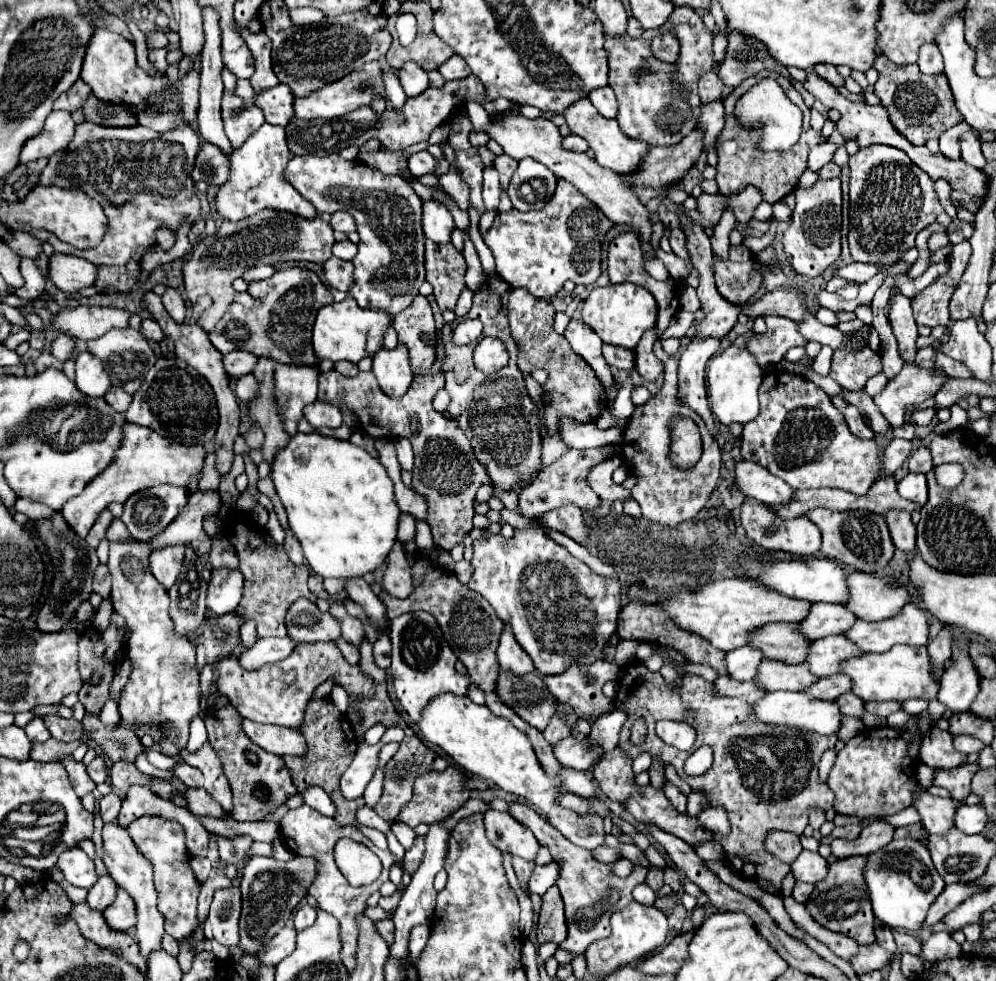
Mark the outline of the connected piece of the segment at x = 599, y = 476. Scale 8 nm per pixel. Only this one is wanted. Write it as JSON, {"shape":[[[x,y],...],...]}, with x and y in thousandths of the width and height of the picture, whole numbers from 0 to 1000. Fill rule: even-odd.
{"shape":[[[614,465],[610,469],[604,469],[602,473],[594,475],[588,483],[588,491],[590,495],[610,514],[618,512],[618,510],[629,510],[633,508],[633,499],[627,499],[622,493],[616,493],[614,489],[614,481],[624,475],[624,469],[622,465]]]}

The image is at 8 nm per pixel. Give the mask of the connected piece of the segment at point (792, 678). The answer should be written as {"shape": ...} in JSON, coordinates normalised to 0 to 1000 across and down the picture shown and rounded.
{"shape":[[[769,673],[761,679],[761,685],[757,689],[757,697],[765,701],[767,705],[777,703],[805,703],[815,697],[815,693],[821,693],[809,677],[781,677],[779,673]]]}

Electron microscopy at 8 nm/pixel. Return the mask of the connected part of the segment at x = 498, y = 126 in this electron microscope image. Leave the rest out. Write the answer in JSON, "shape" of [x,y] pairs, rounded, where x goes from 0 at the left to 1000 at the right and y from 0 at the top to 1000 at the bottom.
{"shape":[[[496,118],[494,126],[488,130],[488,137],[496,141],[510,159],[516,163],[524,161],[536,161],[538,165],[544,165],[558,181],[572,186],[582,198],[586,198],[592,206],[600,210],[600,214],[606,220],[612,220],[612,224],[624,226],[624,228],[635,228],[641,232],[641,241],[649,249],[651,257],[657,259],[653,251],[653,216],[649,210],[643,208],[643,204],[637,200],[635,192],[622,183],[622,179],[614,173],[604,171],[598,163],[592,163],[588,157],[578,157],[570,155],[564,151],[564,139],[560,130],[546,120],[526,120],[526,118]]]}

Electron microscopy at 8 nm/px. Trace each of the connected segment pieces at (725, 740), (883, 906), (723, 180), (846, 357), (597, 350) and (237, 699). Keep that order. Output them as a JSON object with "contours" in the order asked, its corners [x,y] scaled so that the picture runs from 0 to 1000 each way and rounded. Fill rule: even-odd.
{"contours":[[[[647,675],[631,677],[631,685],[627,685],[627,691],[620,695],[618,722],[629,724],[631,730],[622,744],[620,762],[635,775],[643,767],[651,767],[657,777],[663,775],[665,781],[675,779],[685,795],[711,813],[711,820],[715,824],[725,822],[733,836],[733,850],[717,852],[717,856],[725,860],[727,875],[747,895],[769,899],[775,905],[783,907],[785,897],[791,891],[791,881],[775,875],[767,866],[767,852],[771,846],[791,846],[797,850],[805,850],[811,842],[811,824],[815,820],[823,822],[825,826],[831,826],[835,822],[837,807],[833,807],[829,799],[823,799],[821,777],[829,765],[837,762],[839,748],[821,750],[815,746],[805,746],[801,742],[765,738],[753,730],[753,720],[749,716],[737,712],[719,712],[713,705],[713,695],[701,689],[689,689],[683,703],[675,703],[673,699],[669,699],[667,691],[653,685]],[[641,732],[647,732],[651,740],[649,758],[645,762],[635,762],[631,756],[633,738]],[[663,732],[691,736],[693,740],[697,740],[701,746],[699,760],[693,767],[683,767],[667,758],[657,748],[657,740]],[[707,758],[715,760],[717,765],[715,783],[711,785],[711,789],[701,793],[687,791],[687,775]]],[[[914,852],[896,854],[896,858],[888,864],[873,869],[869,873],[867,899],[873,909],[878,934],[894,946],[908,946],[912,950],[920,950],[924,946],[934,922],[948,905],[948,897],[942,893],[930,860]]],[[[771,71],[761,73],[759,77],[753,77],[745,84],[743,88],[737,90],[737,92],[727,100],[727,108],[729,108],[729,128],[727,128],[727,133],[723,135],[721,145],[719,145],[719,153],[721,153],[721,169],[719,169],[719,175],[721,175],[721,177],[719,177],[719,186],[721,186],[721,190],[723,190],[723,198],[737,198],[737,196],[741,196],[745,190],[755,188],[755,190],[761,190],[761,192],[765,194],[769,206],[773,206],[773,208],[783,206],[789,198],[793,198],[793,196],[799,192],[803,177],[805,177],[805,175],[809,173],[809,169],[811,169],[811,155],[815,153],[815,149],[821,149],[821,147],[829,145],[829,141],[825,139],[825,135],[819,135],[813,127],[813,110],[807,106],[805,98],[799,94],[799,90],[795,88],[795,84],[793,84],[791,80],[787,80],[787,77],[783,77],[783,75],[777,75],[777,73],[771,73]],[[767,77],[777,77],[777,80],[783,84],[783,88],[787,90],[789,98],[806,113],[807,133],[805,133],[803,143],[797,147],[797,151],[795,151],[793,155],[763,155],[763,153],[759,153],[759,135],[741,130],[741,124],[739,124],[739,120],[737,120],[739,100],[741,100],[743,96],[747,96],[751,93],[755,89],[755,86],[761,86]],[[751,151],[755,153],[755,163],[749,163],[749,161],[751,161]]],[[[867,332],[859,340],[861,347],[865,347],[865,355],[855,359],[853,355],[839,355],[835,361],[835,375],[833,385],[837,385],[845,396],[849,398],[865,398],[869,387],[886,379],[886,367],[884,361],[878,359],[871,351],[876,334]]],[[[574,326],[566,343],[572,349],[574,357],[592,371],[592,375],[598,379],[600,387],[604,389],[606,398],[612,402],[616,398],[616,383],[610,377],[612,373],[604,363],[604,347],[600,345],[600,340],[588,334],[588,330],[582,330],[582,326]]],[[[313,654],[299,656],[295,665],[279,675],[267,677],[259,683],[243,681],[237,669],[225,669],[215,677],[219,683],[219,705],[231,714],[231,718],[245,730],[263,738],[279,738],[299,742],[303,738],[307,716],[311,714],[317,699],[327,695],[333,687],[337,689],[337,697],[343,697],[353,709],[373,707],[373,695],[361,683],[361,679],[351,679],[337,654]]]]}

